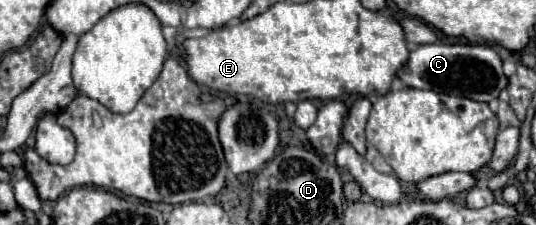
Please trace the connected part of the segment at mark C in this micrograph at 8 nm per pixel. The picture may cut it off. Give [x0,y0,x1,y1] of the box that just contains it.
[399,44,507,102]

